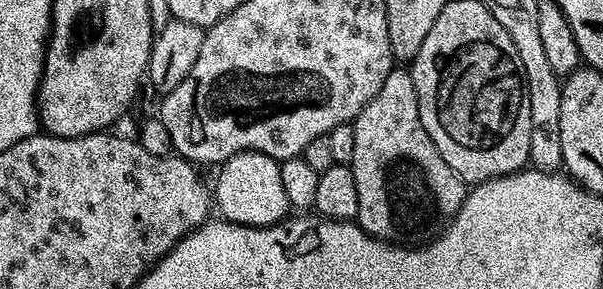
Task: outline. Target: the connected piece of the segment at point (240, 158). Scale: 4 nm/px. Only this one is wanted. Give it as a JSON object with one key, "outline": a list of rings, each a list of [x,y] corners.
{"outline":[[[244,150],[220,163],[218,170],[221,171],[217,174],[217,187],[212,187],[211,194],[224,221],[244,226],[273,226],[290,217],[291,207],[279,176],[281,162],[278,159],[263,152]]]}

